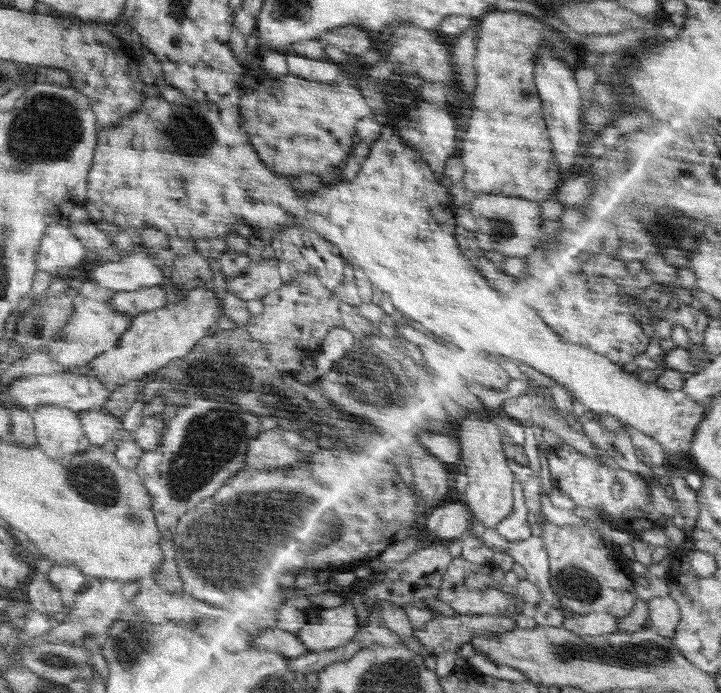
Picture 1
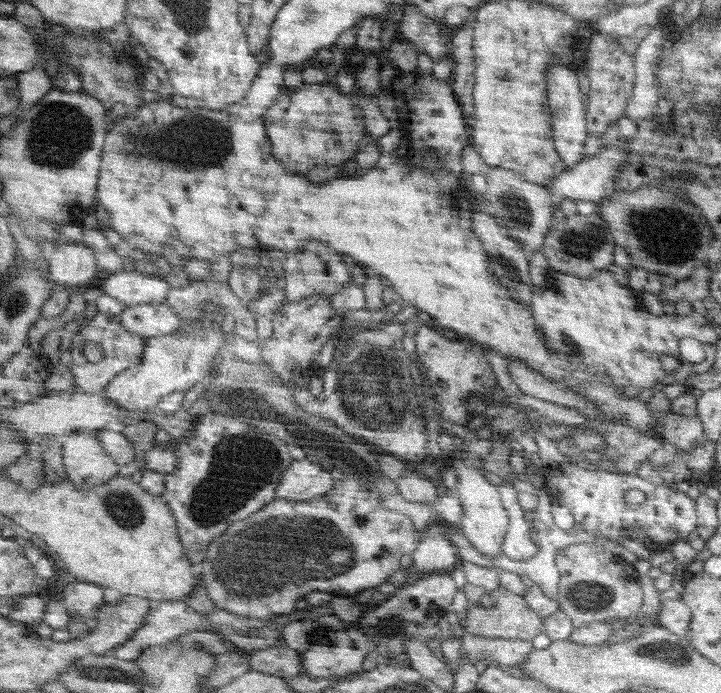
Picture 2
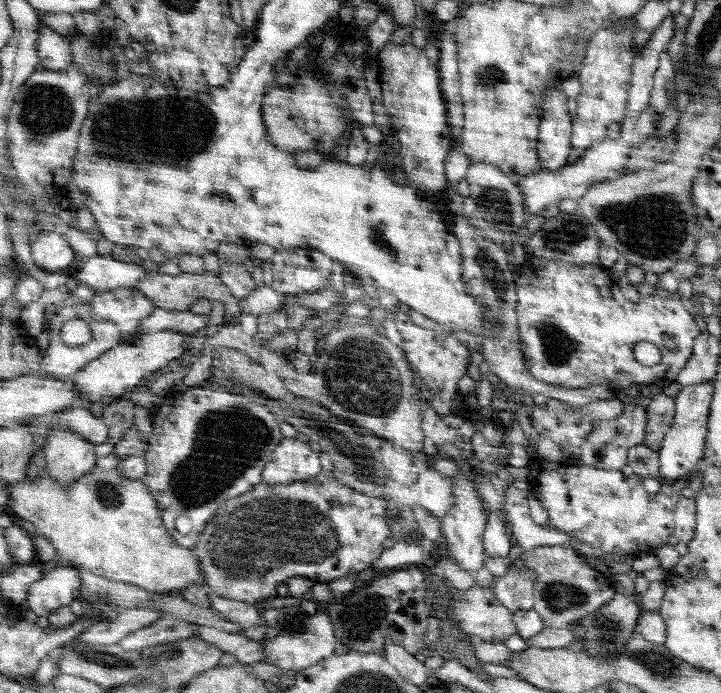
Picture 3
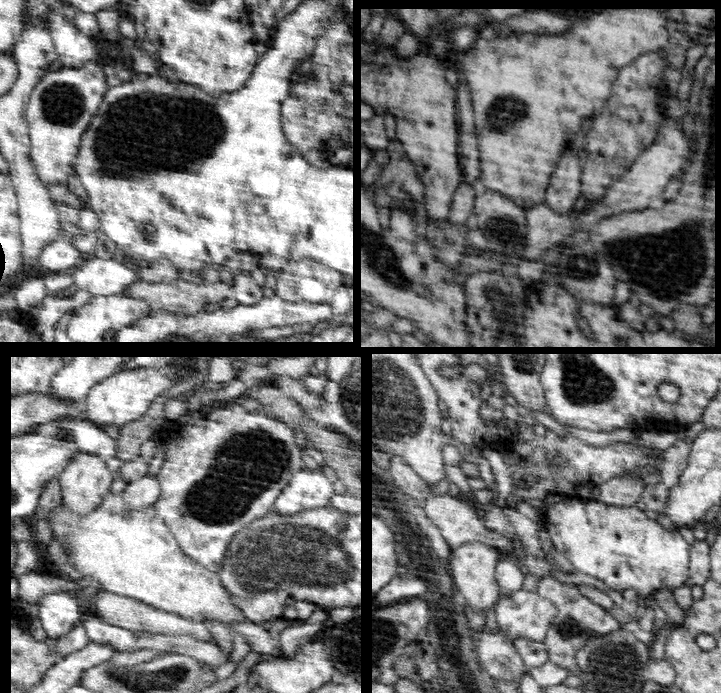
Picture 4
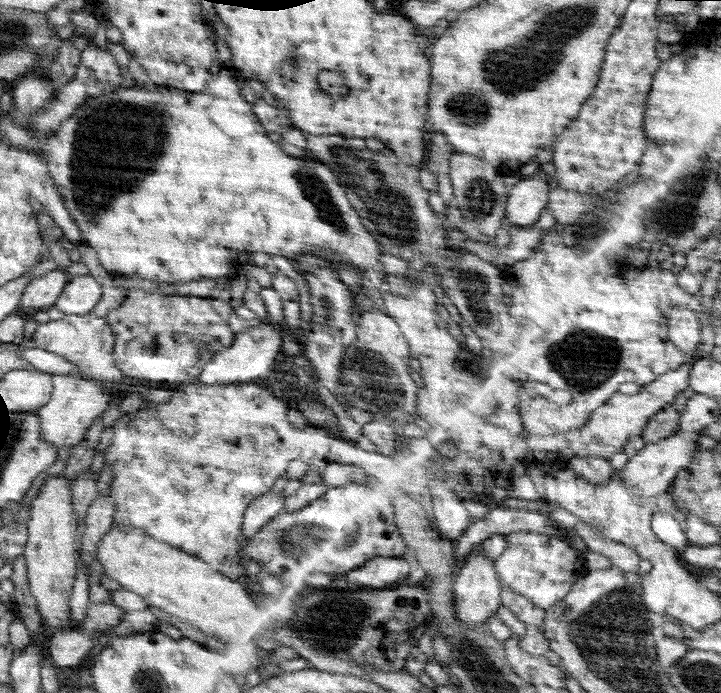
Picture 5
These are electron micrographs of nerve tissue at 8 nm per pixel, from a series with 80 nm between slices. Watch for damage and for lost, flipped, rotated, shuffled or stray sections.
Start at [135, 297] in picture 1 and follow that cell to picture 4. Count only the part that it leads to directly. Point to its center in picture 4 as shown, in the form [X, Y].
[94, 323]

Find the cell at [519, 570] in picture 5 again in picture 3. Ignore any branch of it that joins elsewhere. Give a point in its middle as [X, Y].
[515, 590]

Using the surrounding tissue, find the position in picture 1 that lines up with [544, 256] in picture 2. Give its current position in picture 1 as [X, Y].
[527, 266]

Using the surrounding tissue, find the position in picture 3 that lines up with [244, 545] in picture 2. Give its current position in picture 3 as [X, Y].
[230, 526]

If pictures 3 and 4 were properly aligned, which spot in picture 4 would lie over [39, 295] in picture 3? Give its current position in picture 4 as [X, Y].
[46, 292]

